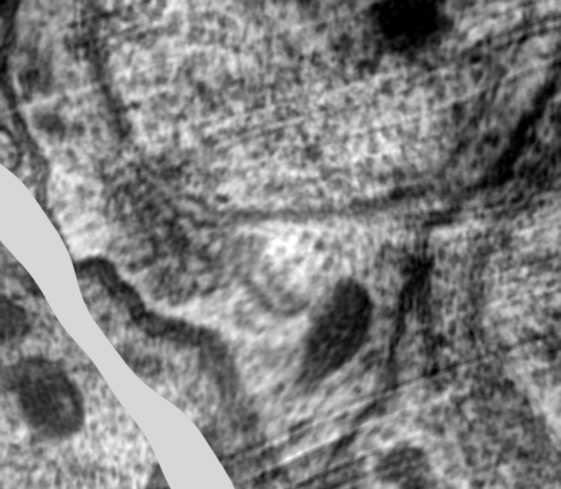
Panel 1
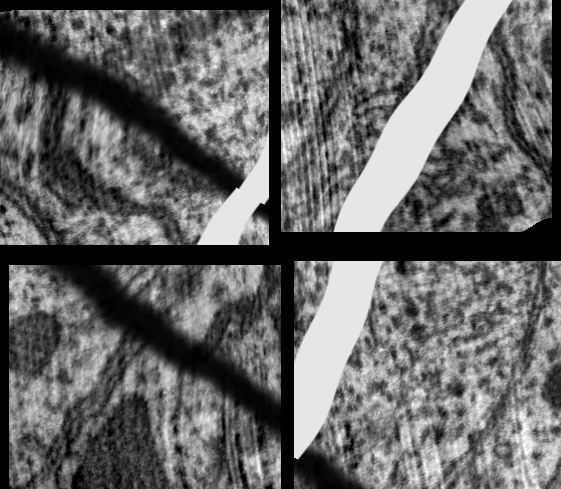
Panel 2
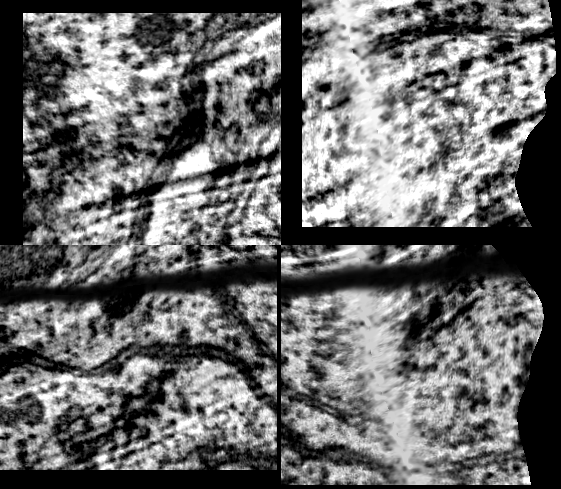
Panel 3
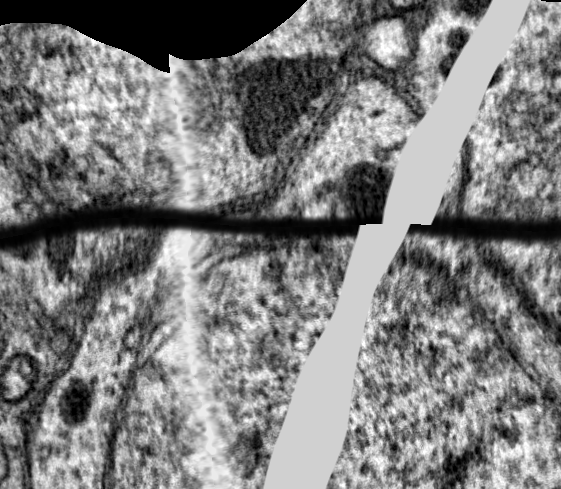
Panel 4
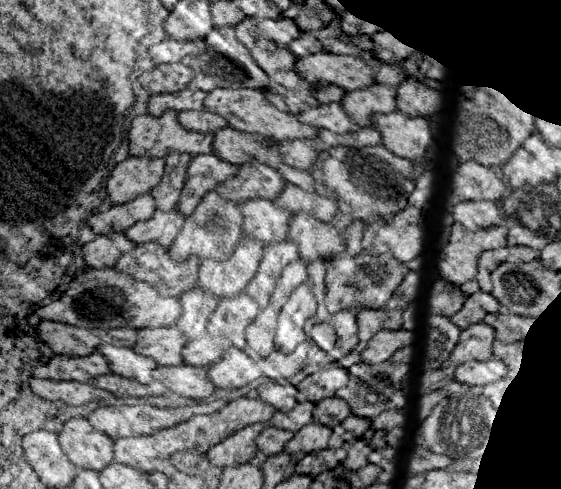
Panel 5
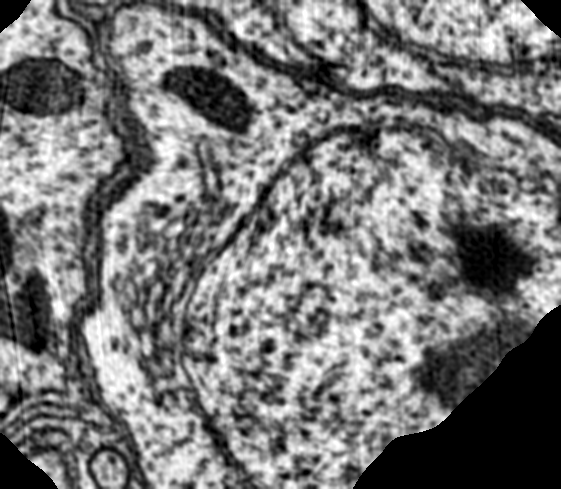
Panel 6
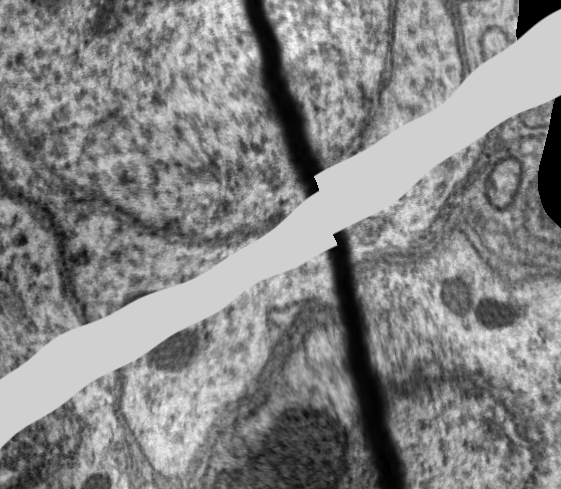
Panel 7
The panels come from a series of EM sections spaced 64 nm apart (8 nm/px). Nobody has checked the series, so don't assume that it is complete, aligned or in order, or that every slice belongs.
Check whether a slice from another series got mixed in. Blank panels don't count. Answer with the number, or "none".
5

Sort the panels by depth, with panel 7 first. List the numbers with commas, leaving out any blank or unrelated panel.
7, 4, 3, 2, 1, 6

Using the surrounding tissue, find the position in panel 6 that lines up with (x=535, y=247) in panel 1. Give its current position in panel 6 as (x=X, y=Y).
(x=436, y=0)

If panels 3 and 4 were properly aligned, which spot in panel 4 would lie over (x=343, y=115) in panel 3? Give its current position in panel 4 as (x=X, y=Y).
(x=182, y=424)

